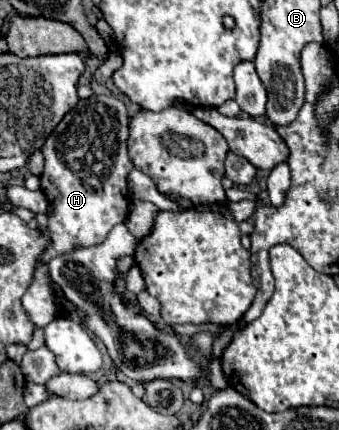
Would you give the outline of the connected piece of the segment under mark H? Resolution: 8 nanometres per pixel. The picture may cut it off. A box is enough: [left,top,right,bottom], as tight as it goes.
[23,96,133,326]

